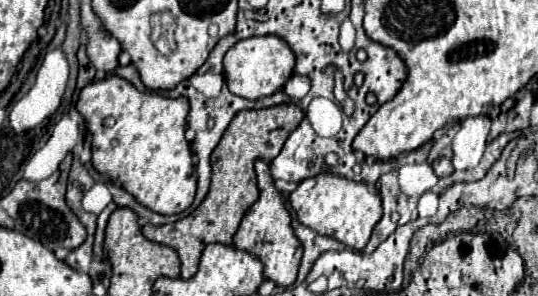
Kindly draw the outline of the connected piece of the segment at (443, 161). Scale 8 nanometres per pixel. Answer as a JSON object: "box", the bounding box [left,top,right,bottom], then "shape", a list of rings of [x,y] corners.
{"box":[433,157,453,177],"shape":[[[441,157],[441,159],[437,159],[437,161],[433,161],[433,171],[435,171],[435,175],[437,177],[449,177],[451,173],[453,173],[453,165],[451,165],[451,159],[447,159],[447,157]]]}

